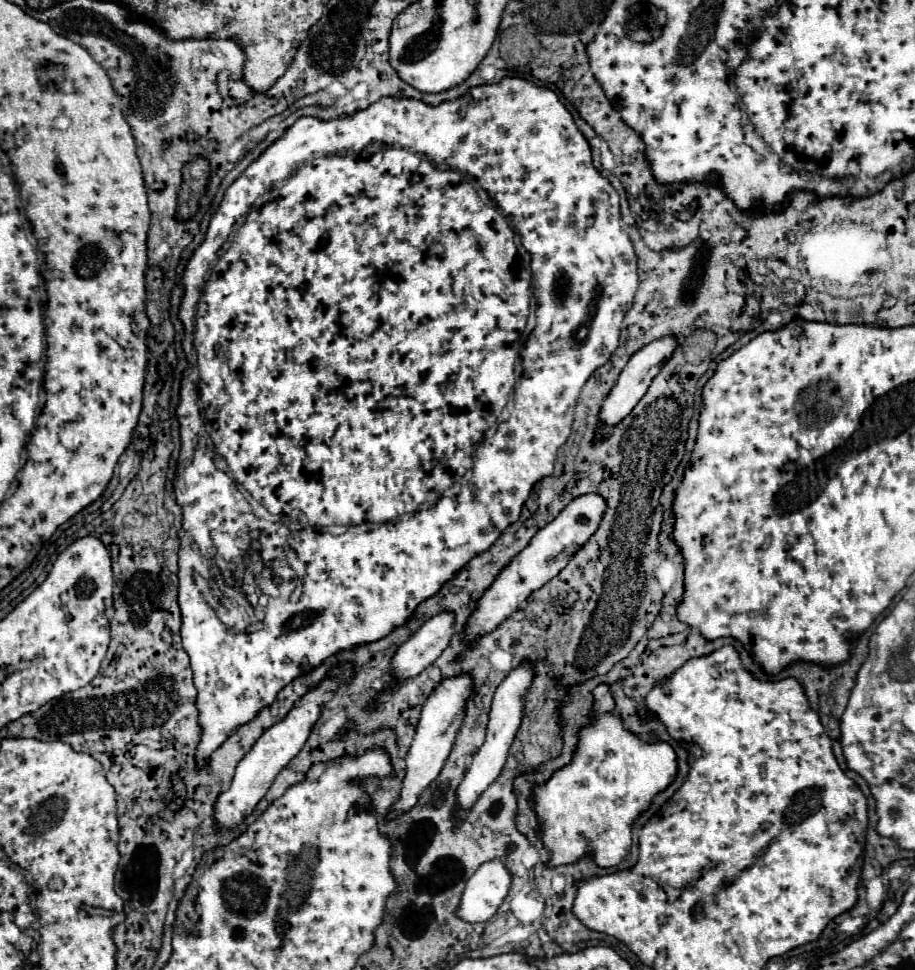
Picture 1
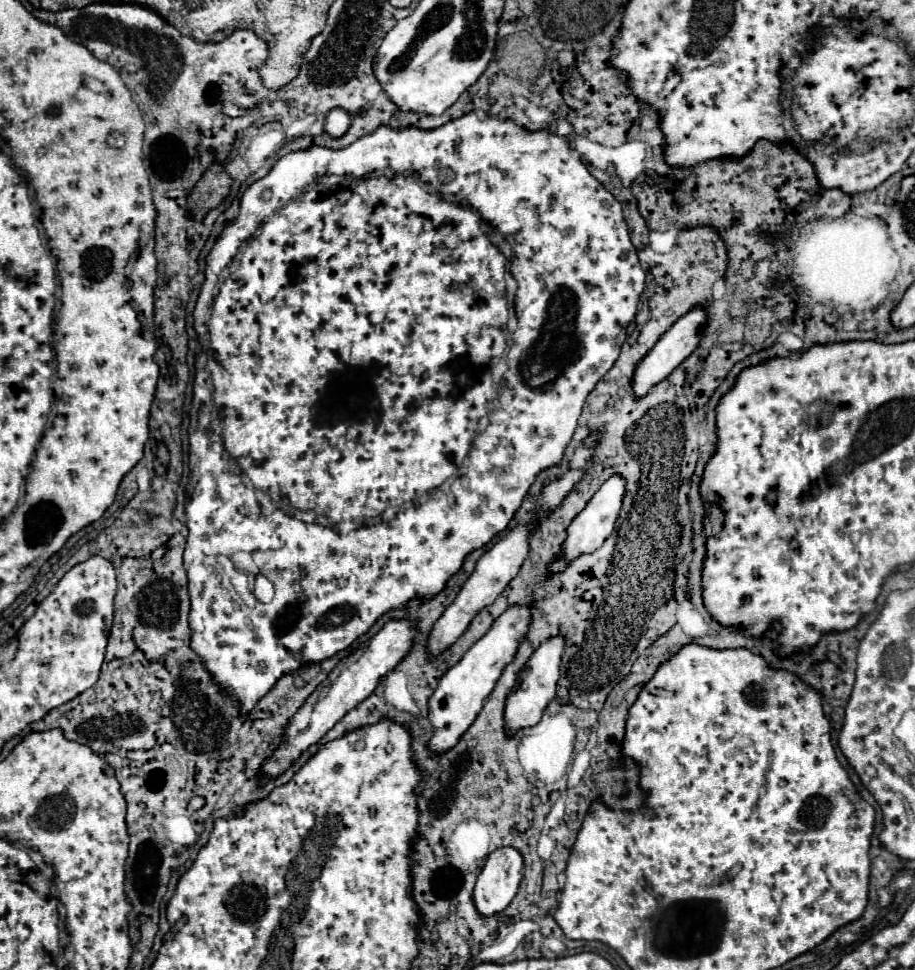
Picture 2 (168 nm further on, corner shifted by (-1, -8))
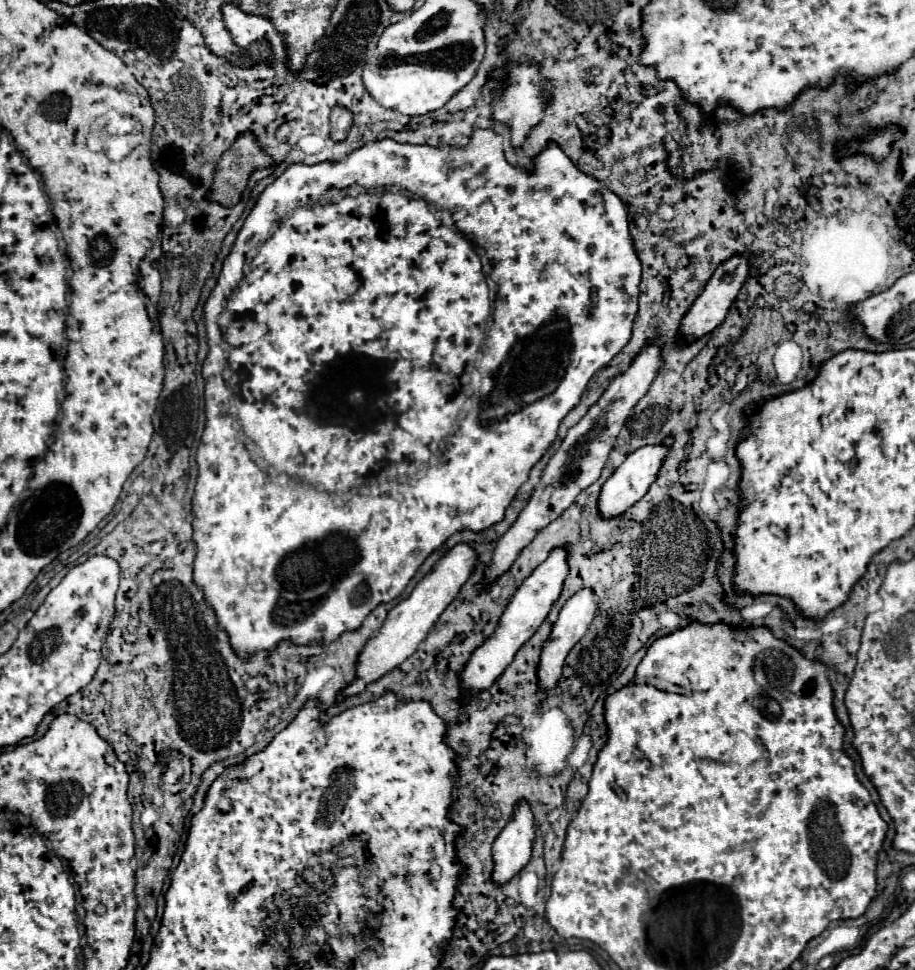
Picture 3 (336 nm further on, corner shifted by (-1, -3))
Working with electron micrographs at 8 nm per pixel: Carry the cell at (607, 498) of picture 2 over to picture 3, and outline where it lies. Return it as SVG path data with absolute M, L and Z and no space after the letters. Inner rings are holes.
M665 436L663 442L651 444L651 446L641 446L641 448L637 448L635 452L631 452L625 458L625 462L603 484L603 490L601 490L601 496L599 496L599 512L601 512L601 516L605 516L605 518L619 516L629 506L633 506L637 500L641 500L647 494L649 486L657 480L657 472L663 466L667 454L669 454L669 446L673 446L673 438L671 436Z

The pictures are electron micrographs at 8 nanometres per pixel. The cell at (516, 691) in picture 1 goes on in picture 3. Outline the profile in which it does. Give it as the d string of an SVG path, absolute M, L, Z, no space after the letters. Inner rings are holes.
M581 588L579 592L575 592L565 602L565 606L559 612L557 622L553 624L553 632L551 632L549 640L545 642L543 652L541 652L541 662L539 662L539 670L537 670L537 678L539 678L539 688L541 690L549 690L549 688L553 688L557 684L557 680L561 676L561 668L563 668L565 656L585 636L595 612L597 612L597 600L595 600L595 594L593 594L591 588Z

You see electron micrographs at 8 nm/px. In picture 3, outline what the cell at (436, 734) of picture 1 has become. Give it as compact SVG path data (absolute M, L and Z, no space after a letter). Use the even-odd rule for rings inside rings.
M557 546L549 552L547 560L543 564L539 564L533 574L517 588L513 600L509 602L509 606L505 608L503 616L501 616L501 622L495 630L495 634L483 644L479 646L473 656L469 658L467 666L463 668L463 672L459 674L461 678L461 684L465 688L467 694L475 694L479 690L485 690L489 688L499 676L501 672L509 666L509 662L513 660L515 652L535 634L535 630L541 626L541 622L547 618L553 602L559 598L561 590L563 590L563 582L569 574L569 564L567 564L567 558L569 558L569 550L565 546Z

